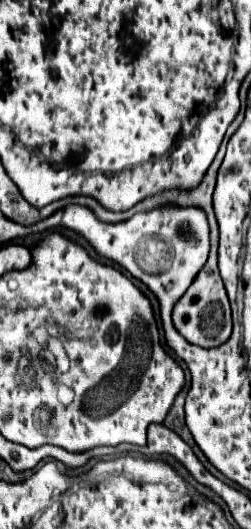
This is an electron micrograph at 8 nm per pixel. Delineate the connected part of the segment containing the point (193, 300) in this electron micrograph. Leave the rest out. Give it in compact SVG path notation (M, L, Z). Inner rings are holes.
M209 252L209 258L205 266L199 270L195 276L193 284L187 288L187 292L175 302L173 306L173 326L185 340L191 344L203 346L203 348L213 348L223 344L231 336L231 308L229 308L229 298L227 292L221 284L219 268L217 268L217 252Z

